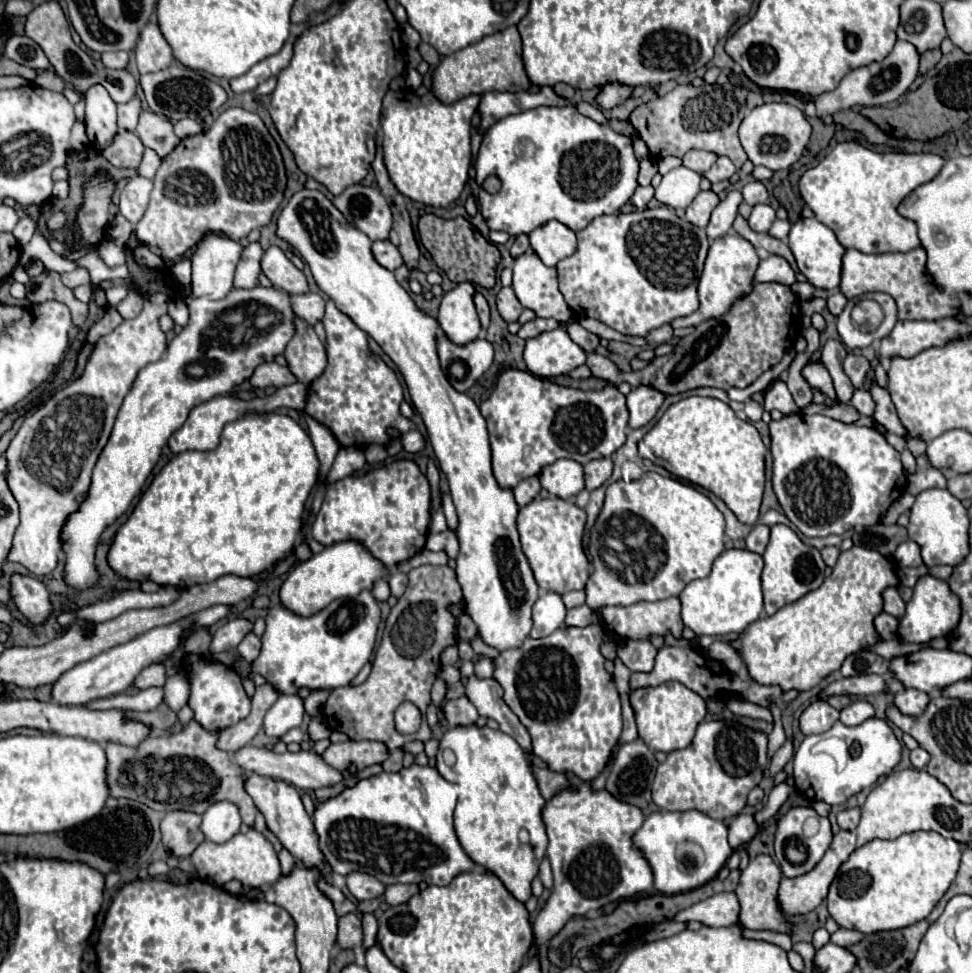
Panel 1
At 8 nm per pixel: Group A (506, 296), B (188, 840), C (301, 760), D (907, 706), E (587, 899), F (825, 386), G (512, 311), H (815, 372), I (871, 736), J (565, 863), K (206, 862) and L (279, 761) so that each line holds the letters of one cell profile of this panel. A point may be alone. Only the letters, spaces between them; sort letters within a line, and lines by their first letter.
A G
B
C L
D
E J
F H
I
K

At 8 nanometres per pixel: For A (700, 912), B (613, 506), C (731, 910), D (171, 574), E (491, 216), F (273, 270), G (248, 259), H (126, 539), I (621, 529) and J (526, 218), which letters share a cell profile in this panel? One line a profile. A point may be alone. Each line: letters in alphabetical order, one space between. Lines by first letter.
A C
B I
D H
E J
F
G

